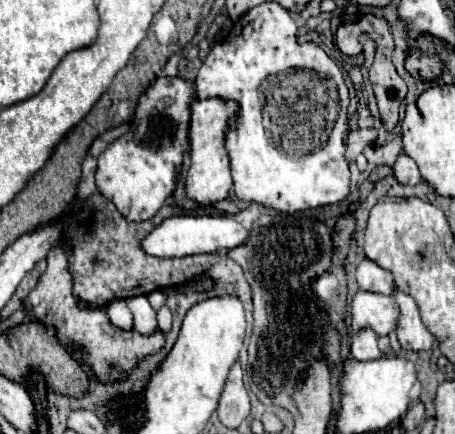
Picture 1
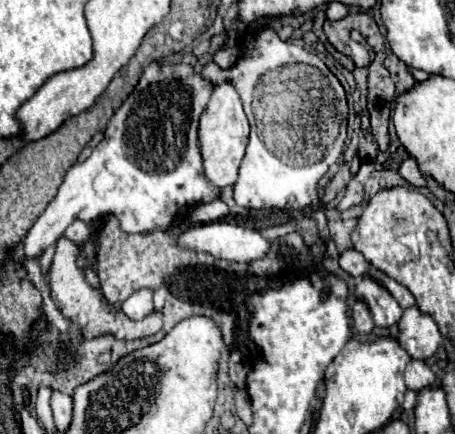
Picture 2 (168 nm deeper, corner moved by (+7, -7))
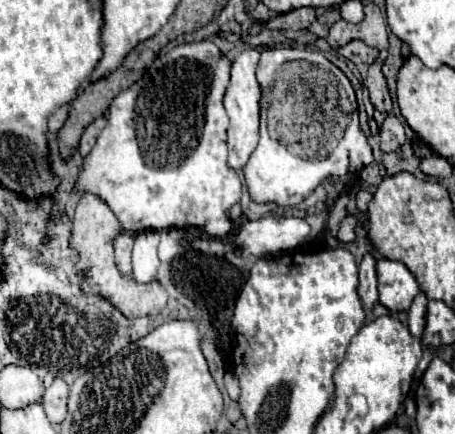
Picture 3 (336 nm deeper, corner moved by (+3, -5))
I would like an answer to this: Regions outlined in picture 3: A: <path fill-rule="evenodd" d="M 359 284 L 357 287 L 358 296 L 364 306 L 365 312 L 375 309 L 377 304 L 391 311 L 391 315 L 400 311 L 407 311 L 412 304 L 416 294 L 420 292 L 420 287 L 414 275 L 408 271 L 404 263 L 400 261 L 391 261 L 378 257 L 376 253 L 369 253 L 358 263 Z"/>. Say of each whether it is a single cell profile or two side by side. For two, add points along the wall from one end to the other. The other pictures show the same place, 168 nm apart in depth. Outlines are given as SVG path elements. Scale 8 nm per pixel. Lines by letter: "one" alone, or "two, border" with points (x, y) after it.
A: two, border (378, 257), (375, 260), (374, 269), (379, 303)

